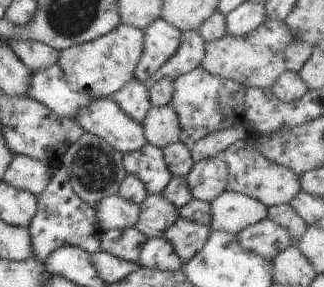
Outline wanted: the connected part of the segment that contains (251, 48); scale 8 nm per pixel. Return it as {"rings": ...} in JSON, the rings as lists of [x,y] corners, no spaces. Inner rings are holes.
{"rings":[[[266,18],[264,23],[250,35],[232,37],[232,35],[226,34],[222,39],[205,42],[206,55],[201,66],[204,71],[224,77],[224,79],[237,81],[245,88],[252,86],[270,88],[276,83],[278,76],[286,70],[285,51],[293,39],[285,21]]]}

